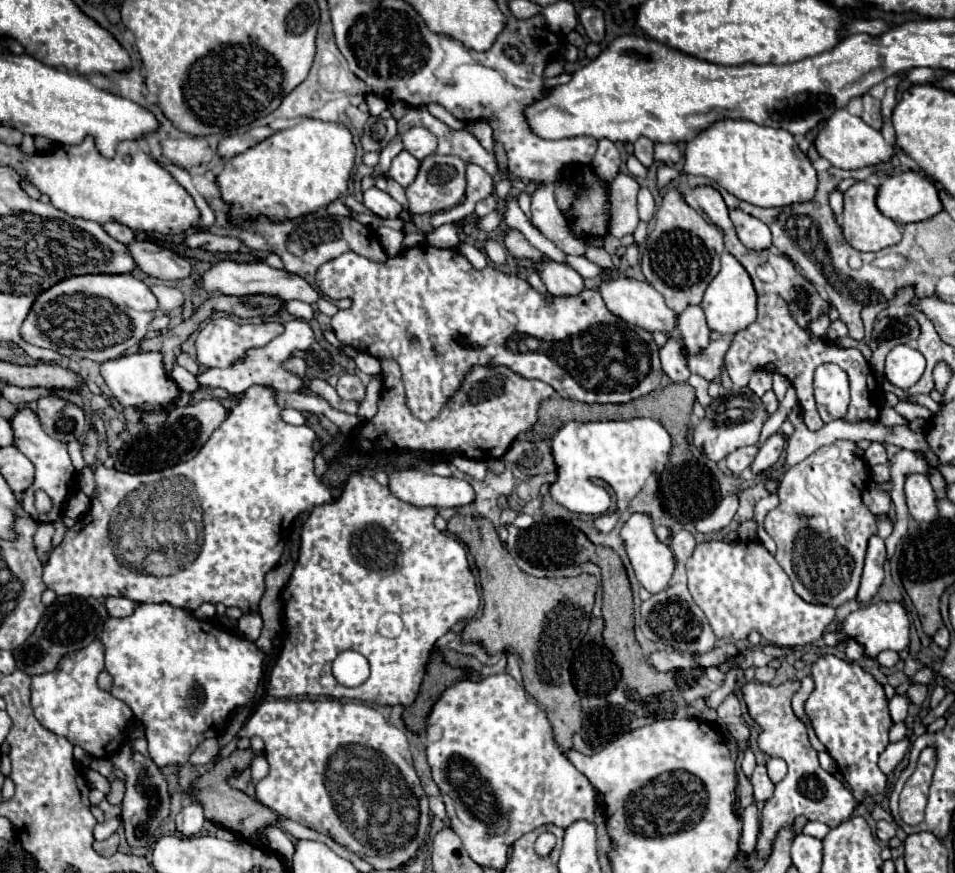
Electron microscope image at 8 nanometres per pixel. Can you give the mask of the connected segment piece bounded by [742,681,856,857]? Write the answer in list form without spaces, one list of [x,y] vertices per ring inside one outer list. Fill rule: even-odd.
[[[748,681],[742,685],[748,713],[762,727],[762,733],[758,737],[758,747],[766,755],[780,757],[788,763],[788,775],[780,783],[776,783],[774,795],[766,801],[764,811],[762,811],[762,833],[758,839],[758,853],[762,857],[770,855],[776,831],[792,823],[798,815],[806,815],[808,819],[816,819],[816,821],[826,823],[828,827],[836,827],[842,821],[852,817],[852,811],[856,805],[852,791],[844,787],[834,775],[824,771],[818,763],[818,753],[812,749],[808,741],[808,729],[794,715],[792,705],[790,705],[798,689],[800,689],[800,681],[784,681],[780,685]]]

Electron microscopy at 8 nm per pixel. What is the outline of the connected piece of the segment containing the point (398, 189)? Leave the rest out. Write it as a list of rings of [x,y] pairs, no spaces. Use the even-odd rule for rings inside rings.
[[[388,177],[388,179],[386,179],[386,183],[388,183],[386,193],[388,193],[390,197],[394,197],[402,207],[406,207],[406,205],[408,205],[408,201],[406,201],[406,195],[404,195],[404,187],[402,187],[400,183],[396,183],[392,177]]]

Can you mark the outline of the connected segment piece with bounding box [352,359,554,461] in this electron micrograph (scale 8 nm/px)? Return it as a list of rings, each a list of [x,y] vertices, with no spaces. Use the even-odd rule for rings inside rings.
[[[382,359],[380,363],[382,363],[384,381],[382,381],[382,393],[380,393],[380,401],[378,401],[378,413],[374,415],[374,419],[360,425],[352,439],[354,447],[362,453],[378,453],[384,449],[414,449],[414,451],[450,451],[450,453],[458,453],[458,455],[464,455],[470,459],[478,459],[478,461],[486,461],[490,457],[496,459],[506,453],[510,443],[522,431],[528,431],[536,423],[540,403],[554,397],[554,389],[544,381],[518,377],[516,373],[512,373],[506,367],[474,367],[462,381],[460,393],[448,401],[446,409],[442,409],[442,413],[438,417],[424,423],[418,417],[414,417],[410,407],[406,405],[402,371],[400,371],[398,363],[394,359]]]

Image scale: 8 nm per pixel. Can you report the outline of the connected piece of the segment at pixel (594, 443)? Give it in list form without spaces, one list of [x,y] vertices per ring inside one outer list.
[[[628,419],[628,421],[596,421],[596,423],[564,423],[552,437],[552,453],[558,467],[558,477],[578,477],[578,473],[594,473],[600,481],[616,489],[618,509],[594,521],[596,529],[610,531],[618,515],[644,487],[646,479],[656,467],[666,465],[670,459],[672,441],[668,431],[656,419]]]

